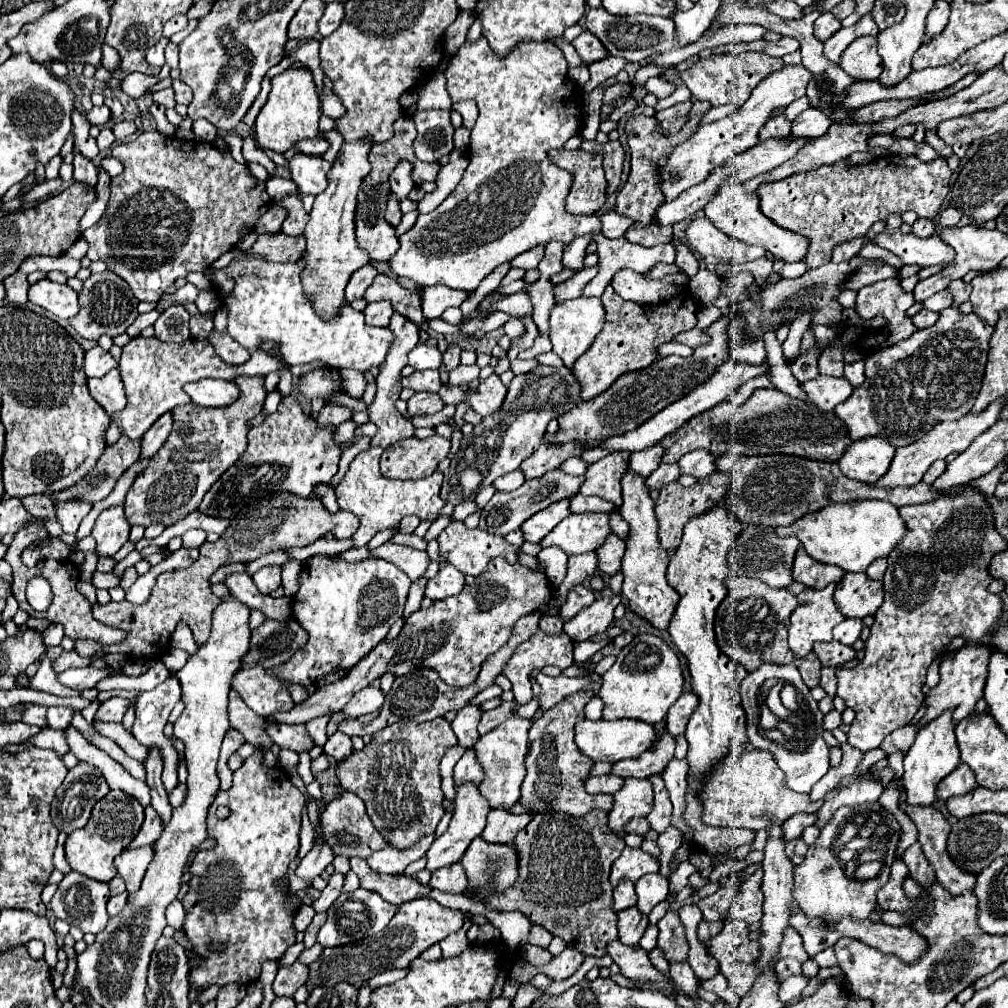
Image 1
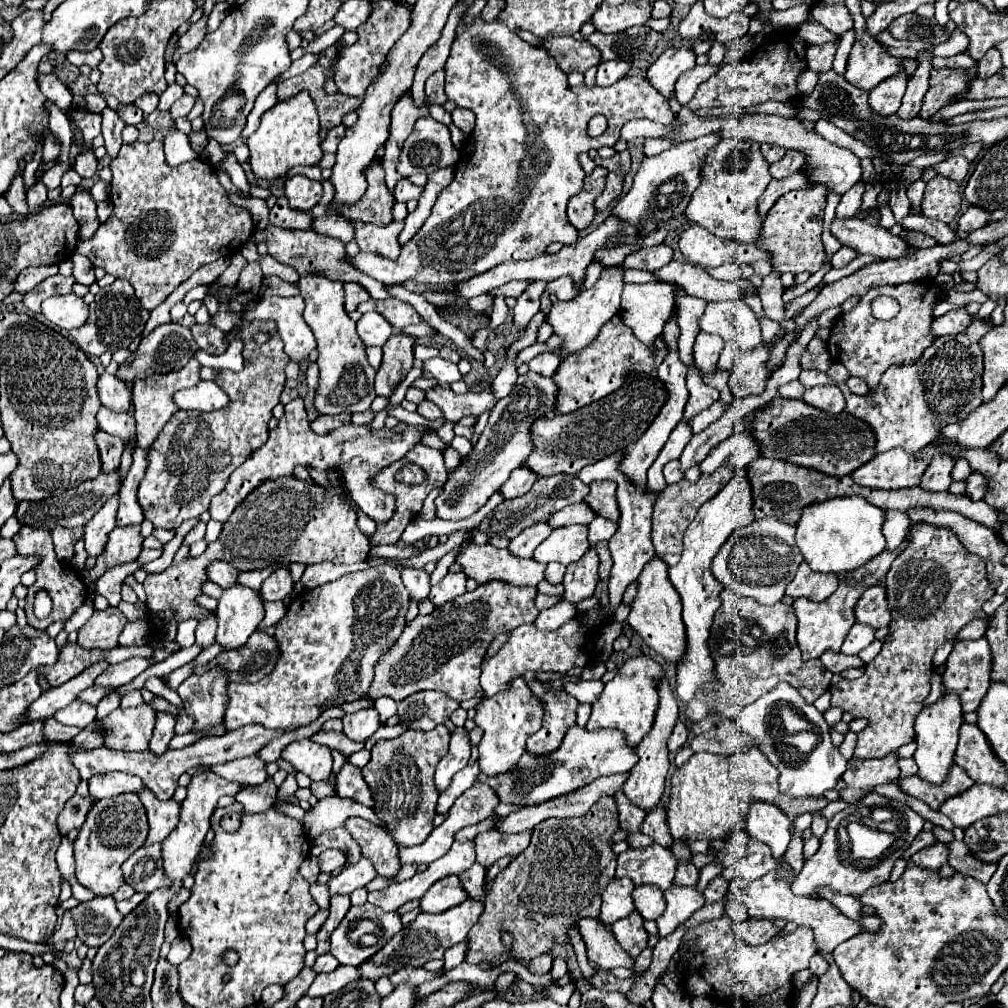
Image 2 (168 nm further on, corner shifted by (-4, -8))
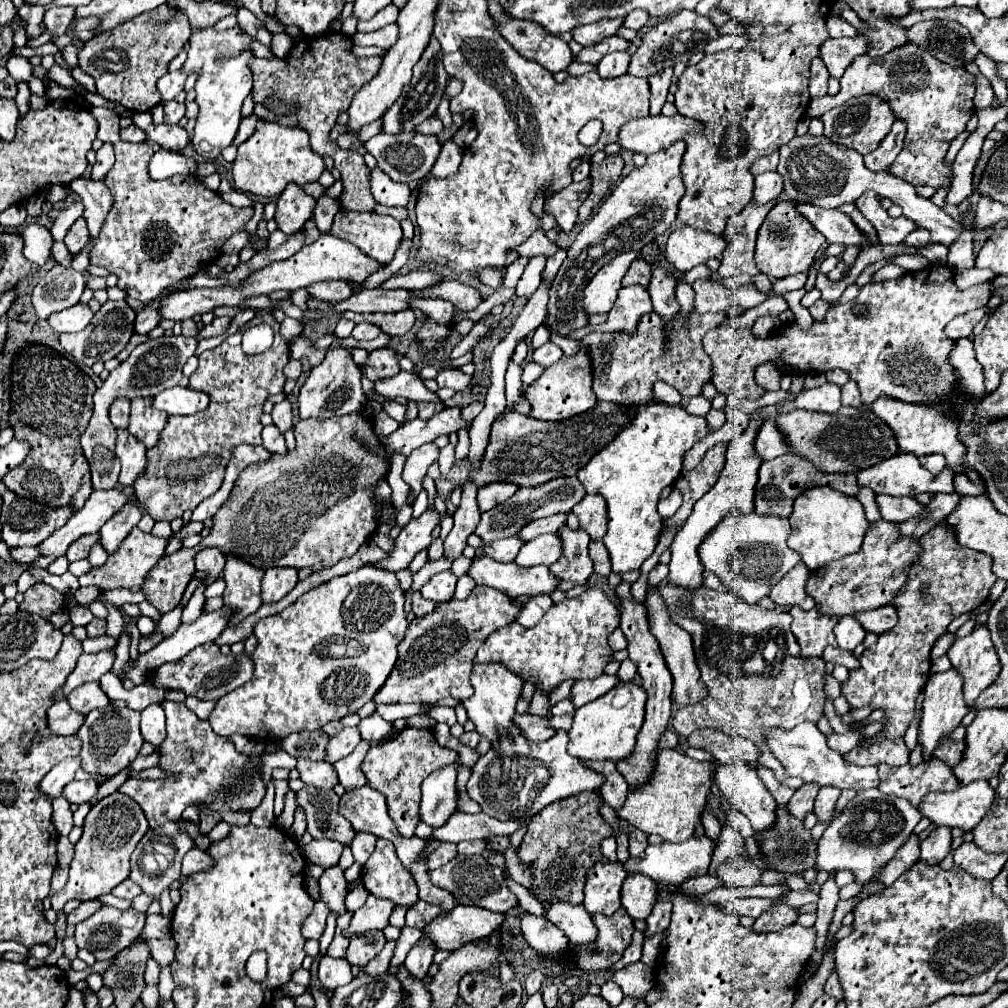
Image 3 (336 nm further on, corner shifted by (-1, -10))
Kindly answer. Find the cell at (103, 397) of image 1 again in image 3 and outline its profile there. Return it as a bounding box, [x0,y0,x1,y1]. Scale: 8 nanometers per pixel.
[116,429,146,485]

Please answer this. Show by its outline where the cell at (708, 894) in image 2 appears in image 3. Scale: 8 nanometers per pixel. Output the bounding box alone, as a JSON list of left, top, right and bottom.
[708,825,744,876]

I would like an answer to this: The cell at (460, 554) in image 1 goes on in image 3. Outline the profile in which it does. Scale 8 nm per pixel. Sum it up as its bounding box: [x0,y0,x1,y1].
[468,555,558,597]

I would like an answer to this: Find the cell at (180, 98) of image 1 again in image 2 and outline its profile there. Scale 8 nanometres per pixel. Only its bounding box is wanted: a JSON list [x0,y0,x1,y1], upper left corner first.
[169,93,195,119]

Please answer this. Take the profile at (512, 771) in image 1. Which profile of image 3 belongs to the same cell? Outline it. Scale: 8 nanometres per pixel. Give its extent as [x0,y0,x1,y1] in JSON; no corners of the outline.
[462,663,524,749]

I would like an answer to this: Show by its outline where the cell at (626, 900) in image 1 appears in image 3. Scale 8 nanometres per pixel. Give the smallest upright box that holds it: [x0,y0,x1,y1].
[584,861,626,917]

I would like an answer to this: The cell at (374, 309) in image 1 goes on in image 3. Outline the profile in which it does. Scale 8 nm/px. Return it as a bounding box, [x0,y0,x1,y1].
[352,323,382,341]

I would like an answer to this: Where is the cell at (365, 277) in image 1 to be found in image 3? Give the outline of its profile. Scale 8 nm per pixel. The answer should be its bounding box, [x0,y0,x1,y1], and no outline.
[306,281,354,305]

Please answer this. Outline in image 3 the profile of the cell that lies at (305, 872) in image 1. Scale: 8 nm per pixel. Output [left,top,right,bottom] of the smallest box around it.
[304,839,342,869]

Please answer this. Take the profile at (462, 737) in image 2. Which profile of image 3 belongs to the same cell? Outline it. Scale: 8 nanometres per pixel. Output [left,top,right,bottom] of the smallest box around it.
[420,761,460,829]

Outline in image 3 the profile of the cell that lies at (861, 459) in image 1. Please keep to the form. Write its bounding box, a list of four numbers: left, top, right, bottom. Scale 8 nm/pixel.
[858,453,954,497]

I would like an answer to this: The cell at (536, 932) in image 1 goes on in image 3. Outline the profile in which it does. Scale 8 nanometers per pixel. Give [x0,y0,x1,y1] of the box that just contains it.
[524,969,544,995]

